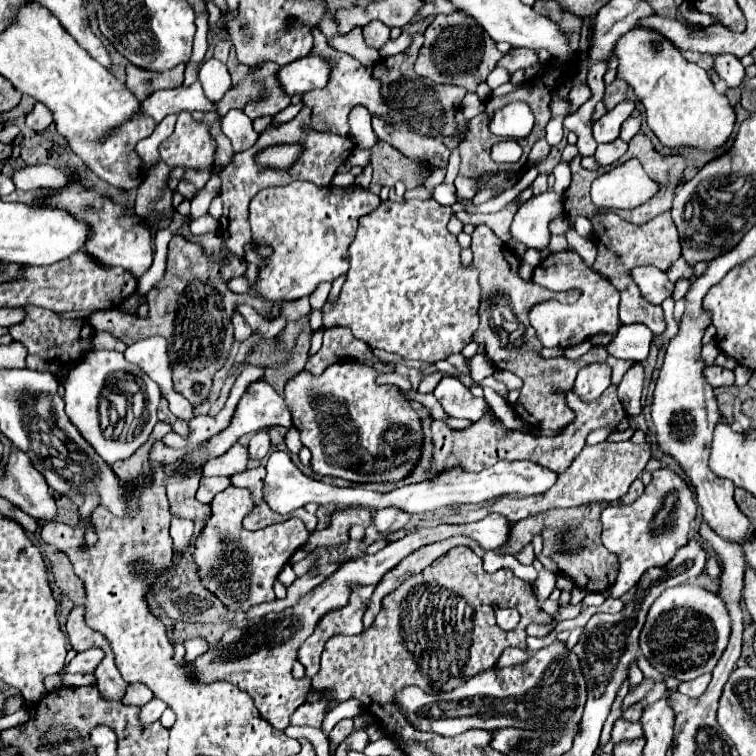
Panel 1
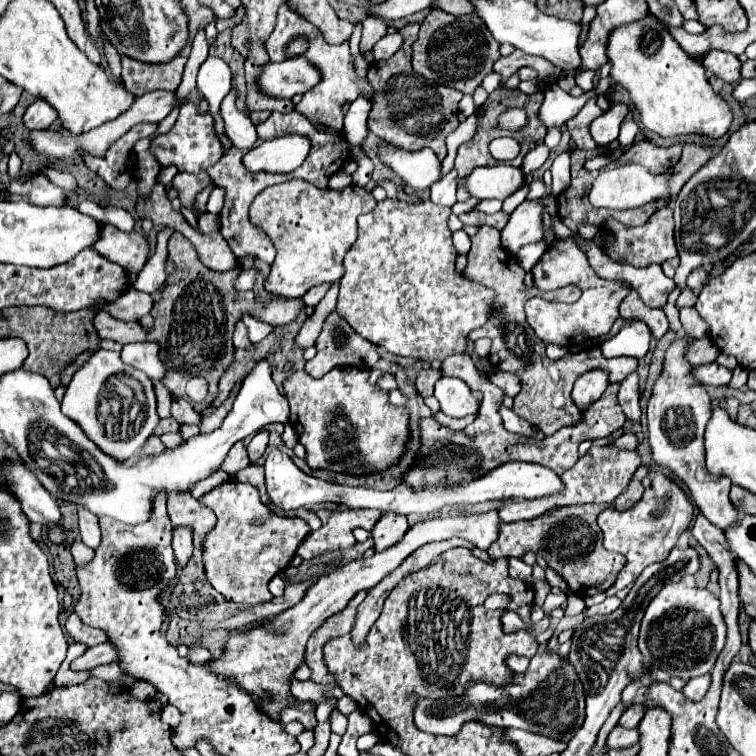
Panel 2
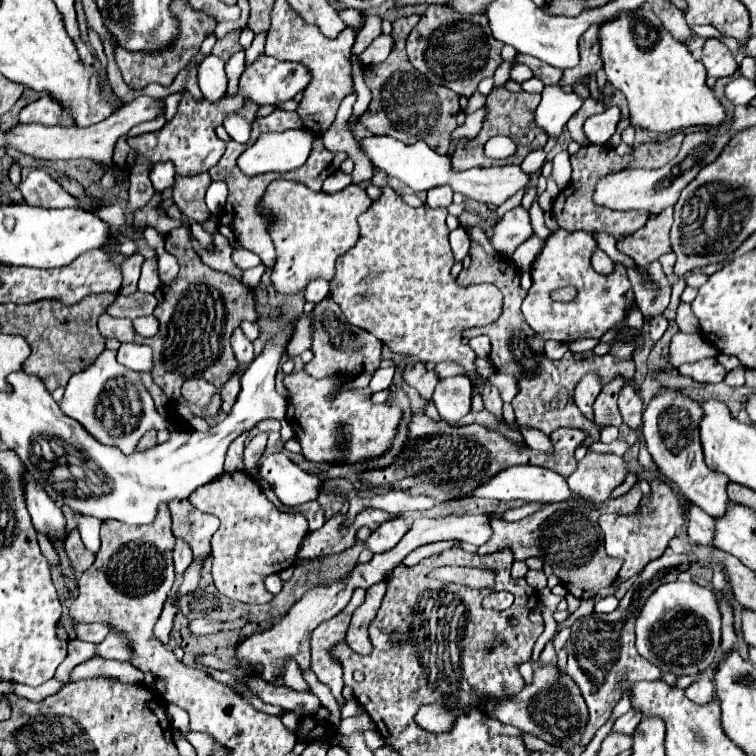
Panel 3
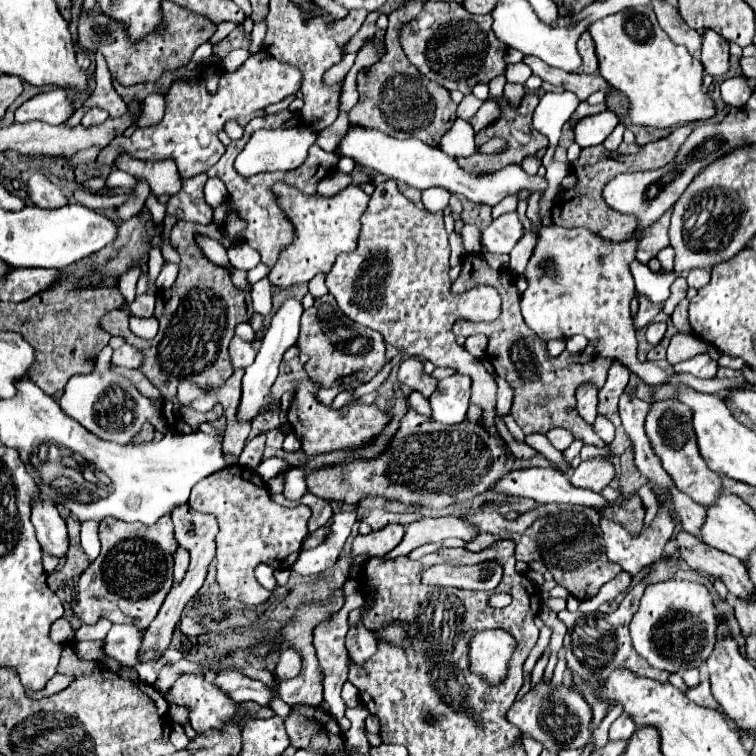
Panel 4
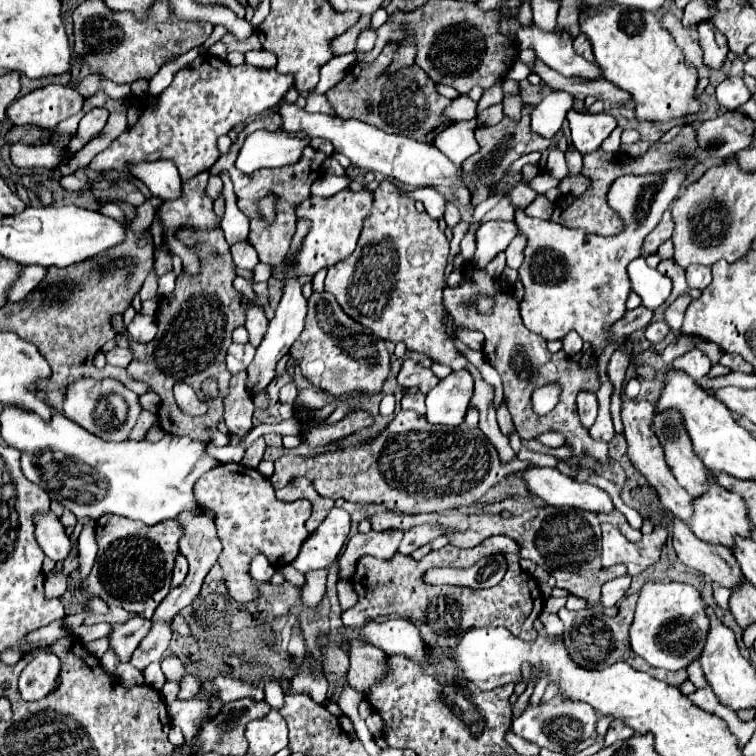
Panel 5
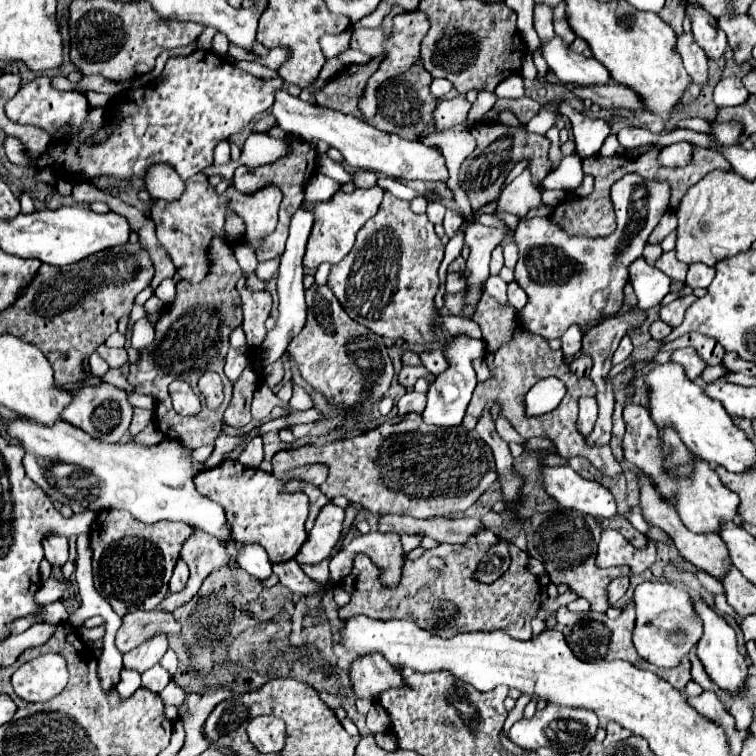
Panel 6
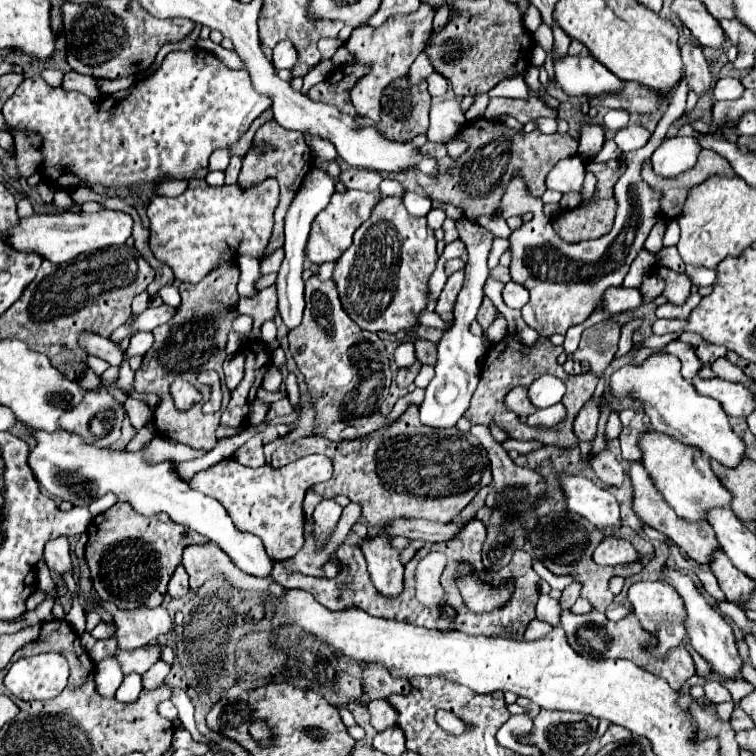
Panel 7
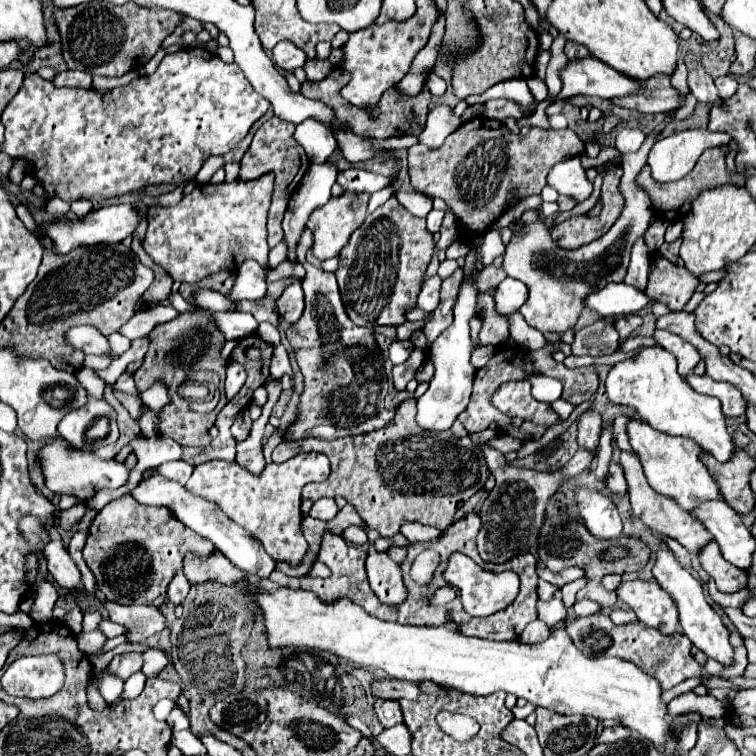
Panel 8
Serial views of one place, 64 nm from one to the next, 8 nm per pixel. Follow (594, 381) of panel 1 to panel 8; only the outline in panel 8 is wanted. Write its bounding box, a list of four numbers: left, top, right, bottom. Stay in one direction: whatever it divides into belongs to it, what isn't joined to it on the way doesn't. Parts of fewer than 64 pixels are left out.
[578,412,604,452]

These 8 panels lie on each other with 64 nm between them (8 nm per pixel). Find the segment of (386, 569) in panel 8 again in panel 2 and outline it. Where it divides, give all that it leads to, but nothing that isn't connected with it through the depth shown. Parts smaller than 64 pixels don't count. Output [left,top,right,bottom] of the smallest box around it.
[372,512,408,550]

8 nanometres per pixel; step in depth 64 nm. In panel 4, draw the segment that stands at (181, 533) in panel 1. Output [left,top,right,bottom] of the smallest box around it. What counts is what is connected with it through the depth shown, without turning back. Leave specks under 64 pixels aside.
[174,548,188,584]

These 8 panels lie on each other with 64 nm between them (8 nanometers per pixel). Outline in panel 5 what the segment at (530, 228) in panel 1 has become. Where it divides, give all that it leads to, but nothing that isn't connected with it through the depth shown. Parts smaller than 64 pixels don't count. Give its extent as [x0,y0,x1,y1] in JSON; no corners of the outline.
[470,222,518,270]

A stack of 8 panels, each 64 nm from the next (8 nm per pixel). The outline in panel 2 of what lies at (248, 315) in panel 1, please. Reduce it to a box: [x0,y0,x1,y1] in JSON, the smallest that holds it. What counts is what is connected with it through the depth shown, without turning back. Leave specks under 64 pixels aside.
[242,316,274,342]

